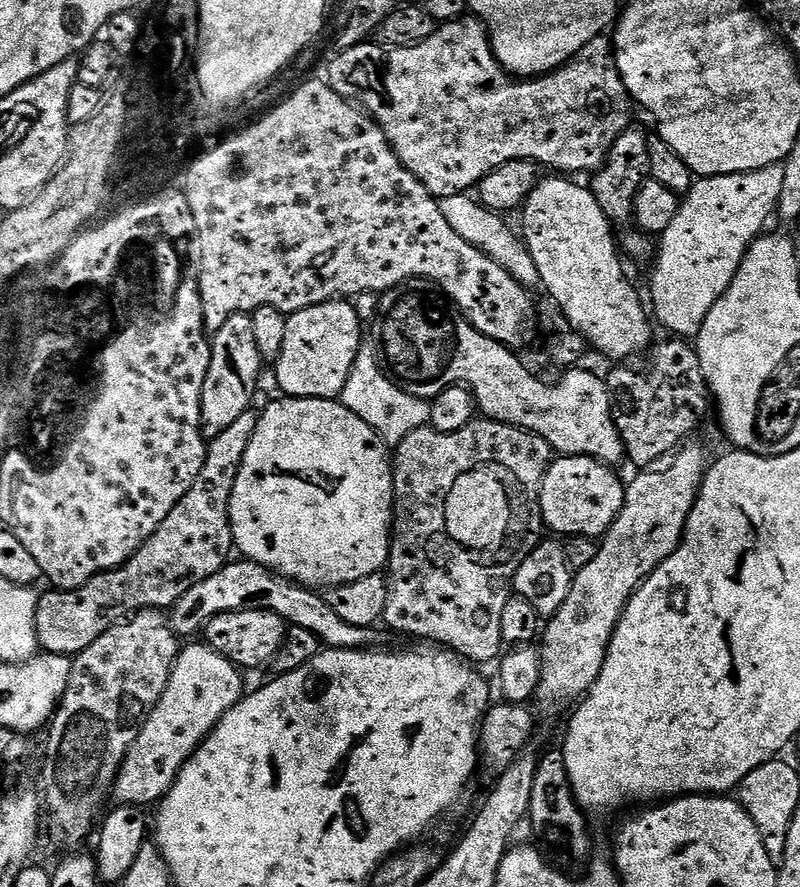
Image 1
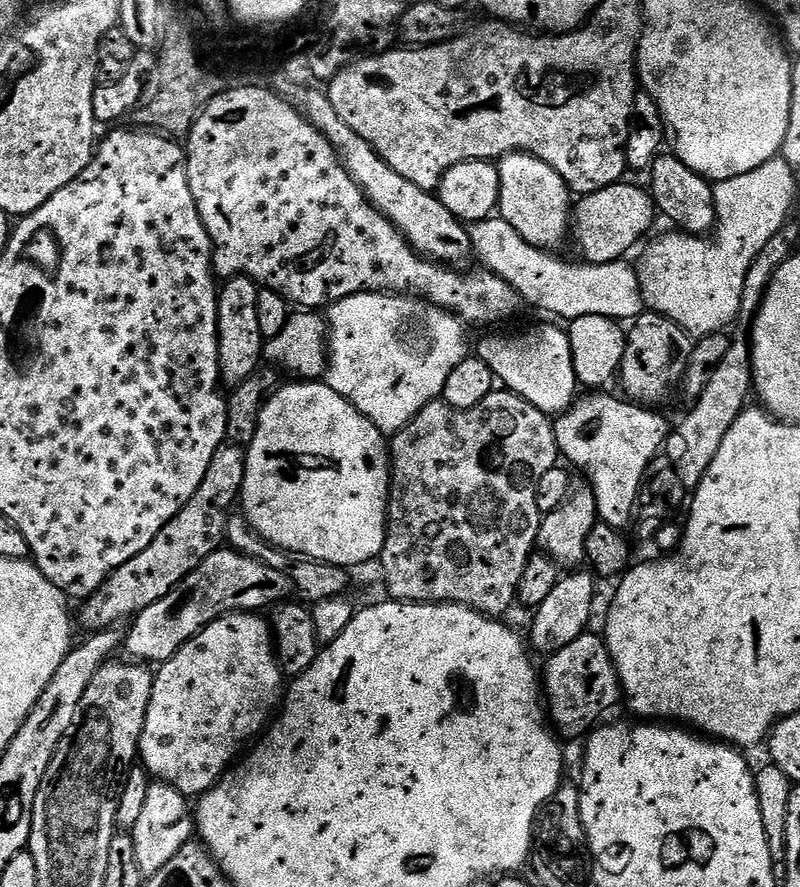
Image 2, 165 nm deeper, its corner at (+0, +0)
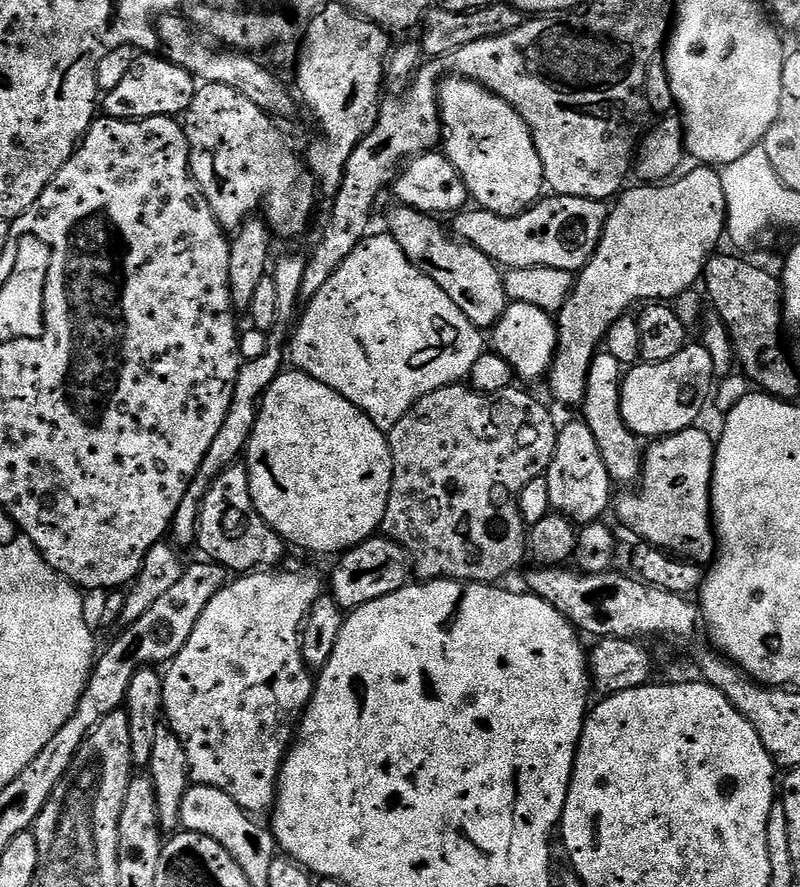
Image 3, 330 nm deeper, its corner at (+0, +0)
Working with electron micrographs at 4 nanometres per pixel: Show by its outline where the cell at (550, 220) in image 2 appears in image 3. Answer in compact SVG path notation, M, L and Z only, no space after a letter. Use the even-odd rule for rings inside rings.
M467 78L445 79L440 84L440 123L442 125L442 151L454 162L454 166L469 188L469 195L479 207L499 216L516 216L532 207L546 192L544 159L536 148L536 137L530 126L501 96L494 95L483 84Z

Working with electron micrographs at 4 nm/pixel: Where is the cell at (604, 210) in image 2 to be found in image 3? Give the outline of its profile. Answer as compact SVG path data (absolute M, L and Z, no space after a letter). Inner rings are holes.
M552 194L516 216L499 216L482 207L472 211L455 213L451 231L488 255L501 269L553 268L576 274L598 250L610 208L602 200Z

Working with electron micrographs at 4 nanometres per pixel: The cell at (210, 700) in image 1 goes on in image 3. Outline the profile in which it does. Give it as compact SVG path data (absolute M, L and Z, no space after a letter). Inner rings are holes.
M277 567L275 570L257 570L247 574L240 574L233 582L225 583L223 590L214 596L202 610L202 618L198 618L198 626L194 626L194 634L182 646L182 650L167 665L164 677L164 716L167 727L178 734L182 746L186 746L186 758L188 759L188 775L193 785L217 787L223 793L234 798L238 806L249 814L256 812L267 813L276 803L276 786L280 782L280 765L287 756L290 745L294 740L294 733L300 727L300 718L308 709L312 701L314 676L307 662L304 660L304 646L302 643L302 629L308 619L308 612L312 609L312 603L322 594L320 588L320 576L310 569L304 568L301 572L295 572L292 568Z

